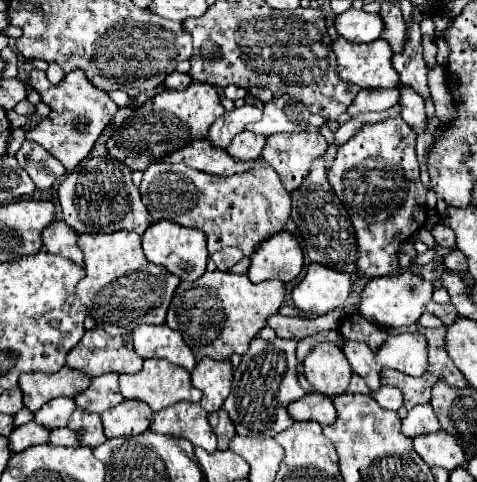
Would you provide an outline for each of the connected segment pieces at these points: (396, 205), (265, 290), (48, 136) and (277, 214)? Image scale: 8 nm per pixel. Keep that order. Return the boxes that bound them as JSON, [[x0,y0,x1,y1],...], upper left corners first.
[[326,117,426,279],[166,271,284,359],[26,69,118,171],[140,157,290,257]]

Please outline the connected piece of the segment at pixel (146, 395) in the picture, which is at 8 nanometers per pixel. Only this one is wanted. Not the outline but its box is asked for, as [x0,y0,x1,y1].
[120,359,202,413]

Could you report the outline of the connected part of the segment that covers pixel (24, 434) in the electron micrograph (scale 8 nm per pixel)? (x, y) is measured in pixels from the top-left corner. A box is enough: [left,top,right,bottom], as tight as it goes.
[8,421,50,453]

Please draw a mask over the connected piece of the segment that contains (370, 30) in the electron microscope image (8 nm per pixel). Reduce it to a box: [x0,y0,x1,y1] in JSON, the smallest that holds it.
[336,9,384,43]

